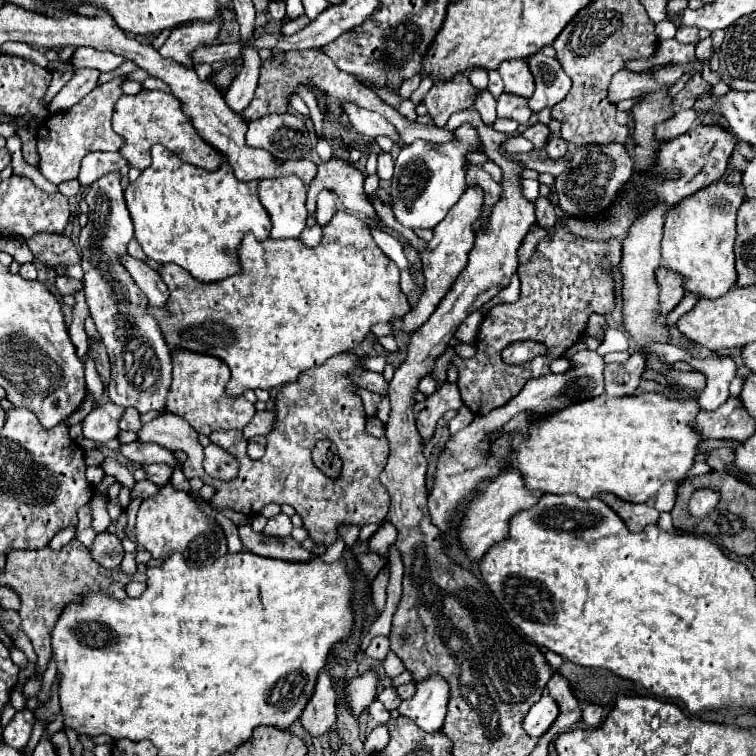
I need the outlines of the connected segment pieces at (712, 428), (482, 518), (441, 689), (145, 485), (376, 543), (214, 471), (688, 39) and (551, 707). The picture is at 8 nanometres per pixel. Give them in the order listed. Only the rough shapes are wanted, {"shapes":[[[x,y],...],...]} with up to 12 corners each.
{"shapes":[[[739,396],[693,424],[705,438],[743,442],[755,432]],[[519,470],[497,476],[467,506],[461,544],[469,558],[507,540],[511,518],[545,492]],[[433,674],[397,708],[421,730],[443,726],[449,684]],[[141,480],[131,490],[131,498],[155,496],[157,484]],[[385,524],[371,536],[369,548],[387,556],[397,538],[395,526]],[[217,444],[205,446],[205,472],[233,480],[239,460]],[[679,28],[675,40],[681,44],[699,42],[697,28]],[[543,696],[525,716],[523,728],[539,738],[559,716],[559,704]]]}

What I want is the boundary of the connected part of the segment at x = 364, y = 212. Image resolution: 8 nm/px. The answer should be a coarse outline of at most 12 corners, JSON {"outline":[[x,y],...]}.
{"outline":[[343,158],[319,162],[307,191],[308,214],[329,188],[347,212],[375,216],[363,192],[365,176]]}

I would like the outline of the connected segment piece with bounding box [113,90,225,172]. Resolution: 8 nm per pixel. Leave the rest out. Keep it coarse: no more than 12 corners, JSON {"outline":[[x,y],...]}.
{"outline":[[161,90],[121,96],[113,130],[131,166],[165,146],[183,162],[219,170],[223,154]]}

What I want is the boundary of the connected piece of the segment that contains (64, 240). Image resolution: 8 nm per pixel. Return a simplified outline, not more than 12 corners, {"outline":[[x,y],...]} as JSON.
{"outline":[[37,234],[27,240],[47,268],[73,266],[81,256],[69,236]]}

